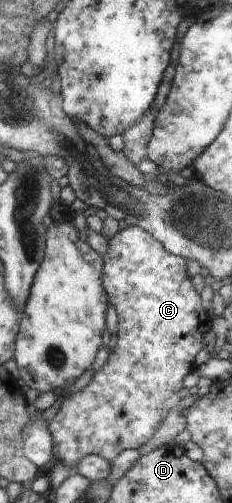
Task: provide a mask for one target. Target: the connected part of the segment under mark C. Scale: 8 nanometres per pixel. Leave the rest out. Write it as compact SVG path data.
M129 226L126 229L119 230L107 241L109 247L104 260L104 286L105 291L109 294L109 303L115 307L119 319L119 332L117 334L118 344L115 347L115 352L110 355L103 369L94 373L94 377L91 379L89 385L80 393L73 395L73 397L67 395L67 397L63 399L63 405L48 424L48 430L52 435L54 443L54 459L56 462L63 462L73 470L79 465L81 459L84 459L89 454L98 455L108 462L112 462L117 455L125 451L125 449L139 448L149 441L149 437L151 437L151 435L157 431L157 427L161 425L163 417L166 417L165 413L163 413L163 403L165 403L177 389L182 388L181 381L183 381L183 377L185 377L187 373L191 372L193 361L195 361L195 355L197 355L197 351L201 351L201 347L203 347L203 335L205 335L205 332L211 330L211 322L213 320L211 317L212 315L201 305L201 297L197 295L195 287L191 287L191 279L189 279L187 269L185 269L187 263L185 263L183 257L170 252L160 240L156 240L148 231L145 231L144 228L138 228L137 226Z

